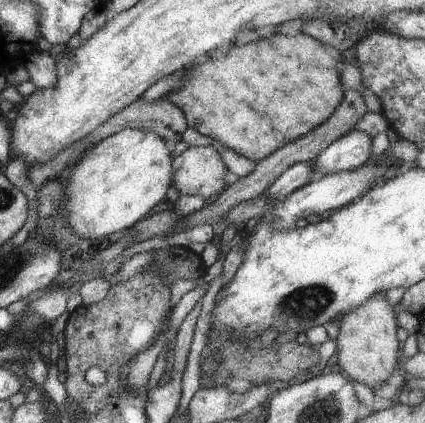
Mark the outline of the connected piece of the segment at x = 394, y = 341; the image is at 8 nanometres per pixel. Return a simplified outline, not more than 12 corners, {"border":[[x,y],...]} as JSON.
{"border":[[376,292],[337,320],[338,364],[372,391],[398,370],[397,308]]}

